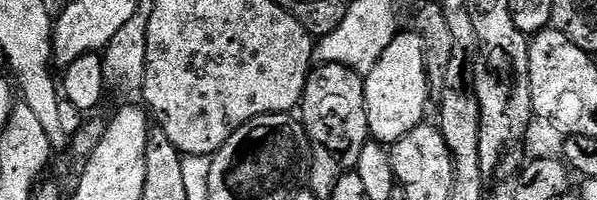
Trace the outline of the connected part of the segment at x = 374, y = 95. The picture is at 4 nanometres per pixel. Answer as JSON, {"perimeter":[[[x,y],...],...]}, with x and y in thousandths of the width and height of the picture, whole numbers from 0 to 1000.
{"perimeter":[[[680,145],[668,165],[643,245],[637,305],[630,305],[623,365],[610,385],[610,505],[616,565],[620,690],[628,715],[658,725],[667,715],[690,645],[709,630],[714,575],[714,510],[724,495],[720,415],[710,345],[710,265],[704,185],[692,150]]]}

